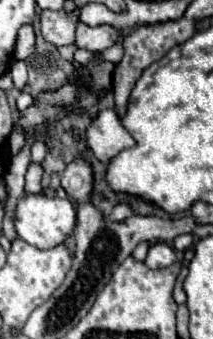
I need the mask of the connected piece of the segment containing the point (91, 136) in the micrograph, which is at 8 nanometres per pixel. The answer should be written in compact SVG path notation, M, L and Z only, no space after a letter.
M113 109L99 111L97 119L91 121L91 125L87 127L85 141L93 155L103 163L109 163L117 153L135 145L135 139L121 125Z

